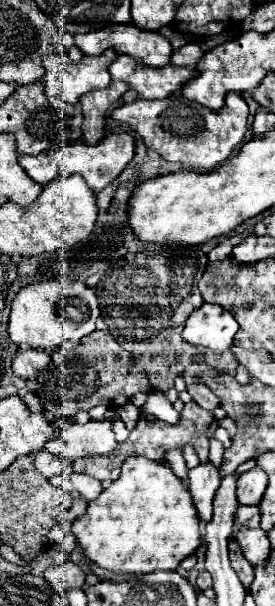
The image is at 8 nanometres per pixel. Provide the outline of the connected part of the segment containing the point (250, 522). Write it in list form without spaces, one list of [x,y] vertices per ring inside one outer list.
[[[237,507],[235,521],[233,521],[233,535],[229,539],[235,541],[235,535],[239,535],[239,529],[255,529],[259,527],[259,509],[257,507]]]

